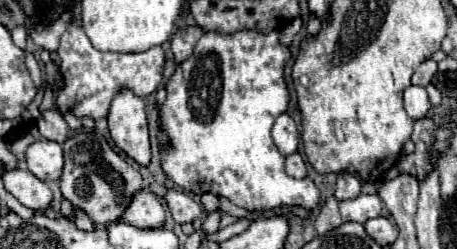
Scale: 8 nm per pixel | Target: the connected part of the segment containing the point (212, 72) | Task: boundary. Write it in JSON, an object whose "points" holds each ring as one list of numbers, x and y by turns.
{"points":[[276,30,270,32,268,36,266,34,258,34,258,32,236,32,234,36,220,36,216,32,206,32,198,40,198,44,196,44,194,54,190,56,190,60,186,60,186,62,182,62,182,64,176,66,174,74,170,76,170,80,166,84,168,96,162,102,162,106,160,106,160,130,164,130,164,134,168,138,168,146,164,146,162,152,160,152,160,162,162,162,164,174,176,186,180,186,182,190,192,192,196,196,202,196,202,194,210,192,214,196,228,198,232,204,236,204,240,208,256,208,260,212,268,210,270,206,318,206,320,204,320,190,316,188,316,184,310,178,296,180,296,178,290,178,284,172,284,156,278,152,278,148,274,148,274,142,272,142,272,136,270,136,274,120,282,112,286,112,286,106,288,106,288,88,284,84,284,64,290,58,290,50,286,46,278,44,278,36,280,36,280,32,276,32]]}

